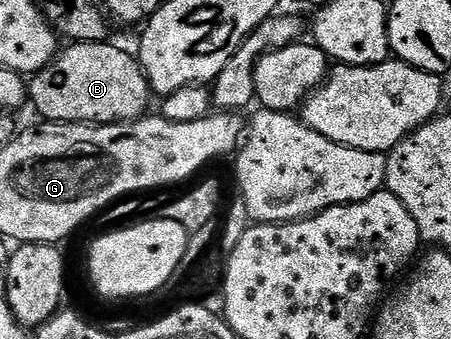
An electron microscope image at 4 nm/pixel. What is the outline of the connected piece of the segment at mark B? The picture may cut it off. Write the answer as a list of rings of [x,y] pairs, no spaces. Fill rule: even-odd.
[[[112,41],[102,43],[73,42],[68,48],[61,50],[56,58],[43,67],[30,79],[30,103],[36,106],[36,111],[44,121],[53,123],[83,123],[85,125],[103,125],[106,123],[131,123],[141,118],[149,110],[148,95],[150,88],[144,71],[140,68],[137,56],[120,47],[115,47]]]

